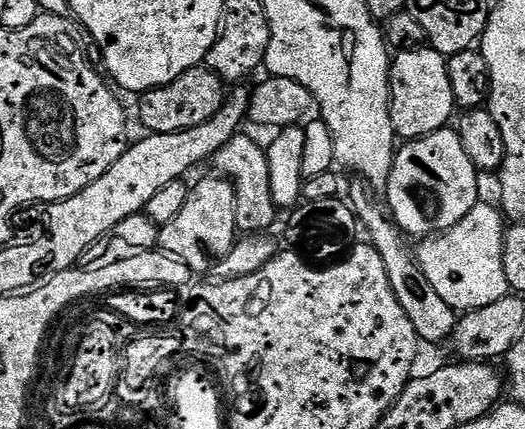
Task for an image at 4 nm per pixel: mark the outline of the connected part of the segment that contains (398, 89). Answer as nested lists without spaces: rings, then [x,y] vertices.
[[[425,45],[391,56],[388,68],[388,105],[390,121],[401,140],[421,139],[435,131],[443,131],[457,114],[454,89],[450,89],[448,60]]]

